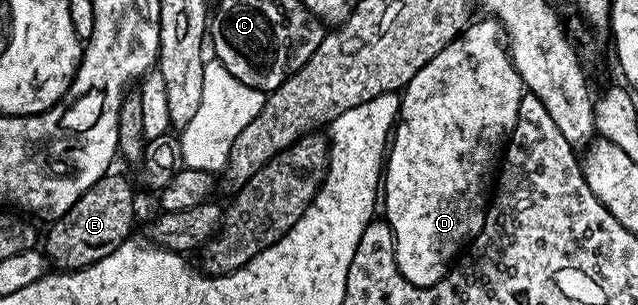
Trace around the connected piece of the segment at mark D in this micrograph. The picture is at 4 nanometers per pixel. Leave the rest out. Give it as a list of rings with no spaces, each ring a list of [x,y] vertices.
[[[485,19],[467,24],[458,39],[408,82],[384,161],[384,219],[394,235],[396,266],[408,282],[421,288],[443,280],[459,253],[480,234],[492,196],[492,177],[518,121],[524,85],[504,47],[503,29],[497,20]]]

